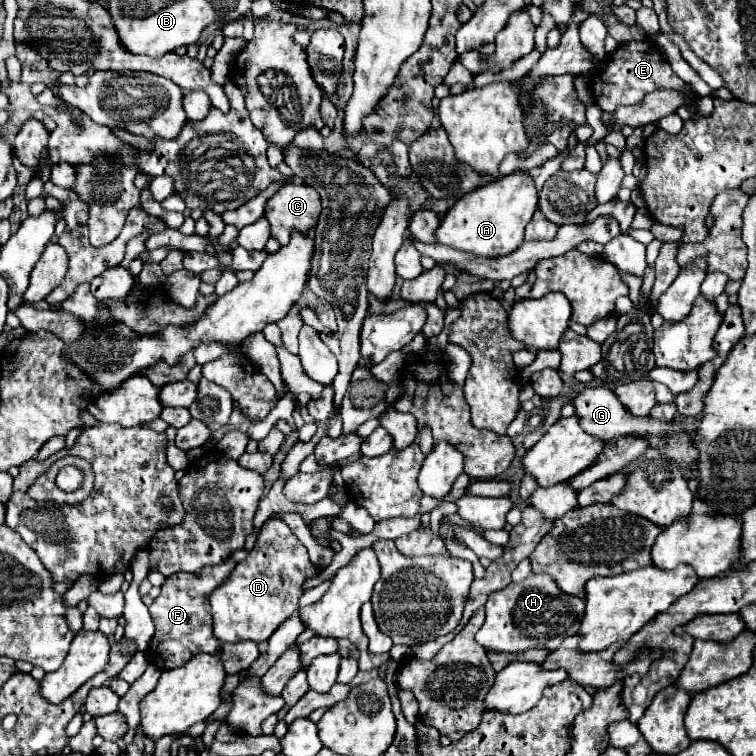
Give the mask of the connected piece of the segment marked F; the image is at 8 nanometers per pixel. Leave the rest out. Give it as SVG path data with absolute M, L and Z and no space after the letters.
M226 560L226 564L216 564L214 568L204 568L202 572L178 572L170 578L166 578L166 584L162 586L160 596L152 602L150 614L156 624L156 634L150 640L148 646L148 662L154 664L160 670L180 668L184 666L192 656L196 654L214 654L222 660L226 674L238 674L250 668L250 664L260 656L258 646L254 642L242 642L242 644L224 644L220 642L212 632L212 614L208 596L214 588L226 582L236 562Z

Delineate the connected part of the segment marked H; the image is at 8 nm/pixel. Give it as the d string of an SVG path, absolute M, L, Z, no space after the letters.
M528 576L522 584L496 590L486 600L486 620L476 632L476 642L486 650L524 652L530 648L556 650L564 638L578 634L582 620L582 600L566 596L550 576Z

